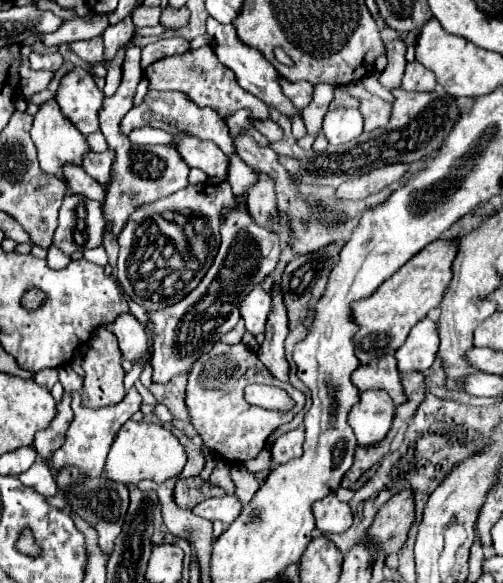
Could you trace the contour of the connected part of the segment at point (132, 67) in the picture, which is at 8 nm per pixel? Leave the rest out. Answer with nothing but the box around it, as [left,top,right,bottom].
[100,46,190,236]

